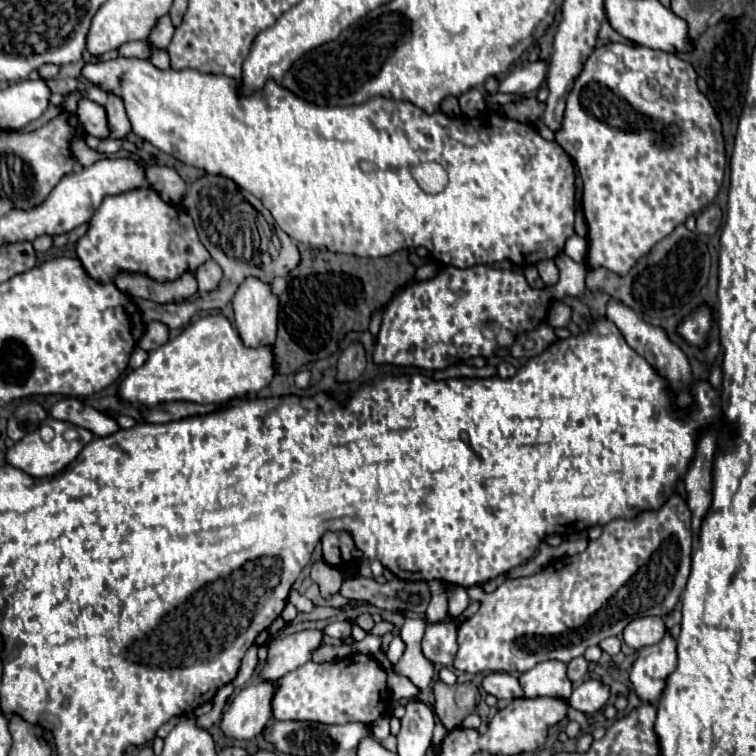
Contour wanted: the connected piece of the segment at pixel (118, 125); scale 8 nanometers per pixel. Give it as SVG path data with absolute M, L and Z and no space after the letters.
M109 92L109 100L105 104L107 110L107 118L109 118L109 130L111 130L111 138L125 138L125 134L131 130L125 106L123 106L123 98Z

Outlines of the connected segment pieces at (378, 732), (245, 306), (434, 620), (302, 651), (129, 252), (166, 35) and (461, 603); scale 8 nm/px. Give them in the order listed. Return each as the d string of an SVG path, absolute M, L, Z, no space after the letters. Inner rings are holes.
M381 716L372 725L372 733L377 740L381 741L390 735L390 716Z
M255 276L243 280L233 296L235 328L245 346L265 346L275 342L279 296L271 290L269 282Z
M429 582L431 586L431 592L433 592L433 600L425 612L425 624L439 624L447 618L447 596L445 596L445 590L443 590L443 582Z
M301 630L295 634L281 636L269 644L269 656L261 670L263 680L279 680L295 668L311 660L311 654L323 644L321 630Z
M151 186L107 196L93 216L91 228L77 242L77 256L97 280L113 280L121 270L145 272L155 280L175 280L181 272L193 272L211 258L199 242L193 220L181 208L163 202Z
M163 16L157 20L157 24L153 26L153 30L145 42L149 44L151 50L165 50L169 46L169 42L173 40L173 34L175 34L175 26L171 24L171 18Z
M457 588L457 592L453 592L453 596L449 598L449 616L457 618L461 616L461 612L467 608L469 604L469 596L465 588Z

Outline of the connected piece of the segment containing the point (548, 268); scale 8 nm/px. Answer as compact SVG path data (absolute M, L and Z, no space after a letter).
M543 260L537 264L537 270L539 270L539 276L541 280L547 284L547 286L553 286L557 280L559 280L559 268L555 264L555 260Z

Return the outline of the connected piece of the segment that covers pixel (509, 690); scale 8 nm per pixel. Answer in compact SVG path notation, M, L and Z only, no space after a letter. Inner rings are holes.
M503 672L487 674L483 678L483 688L485 688L487 694L493 694L493 696L503 698L503 700L513 700L513 698L523 698L525 696L519 680L511 674L503 674Z

